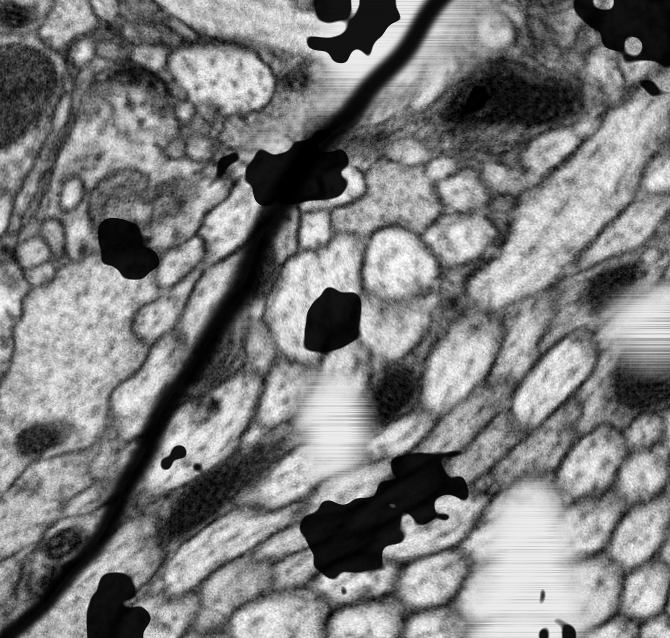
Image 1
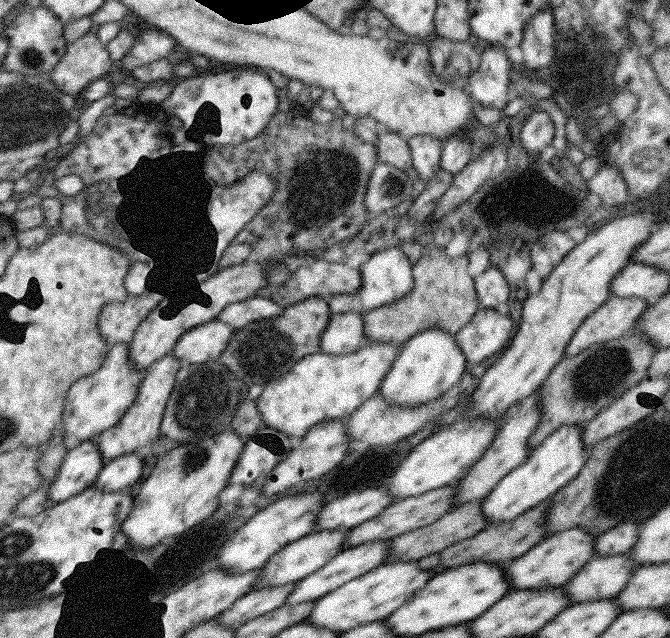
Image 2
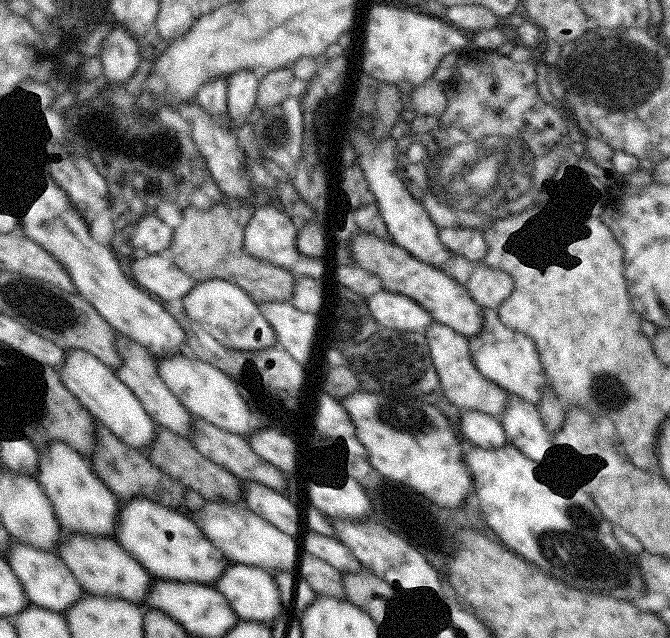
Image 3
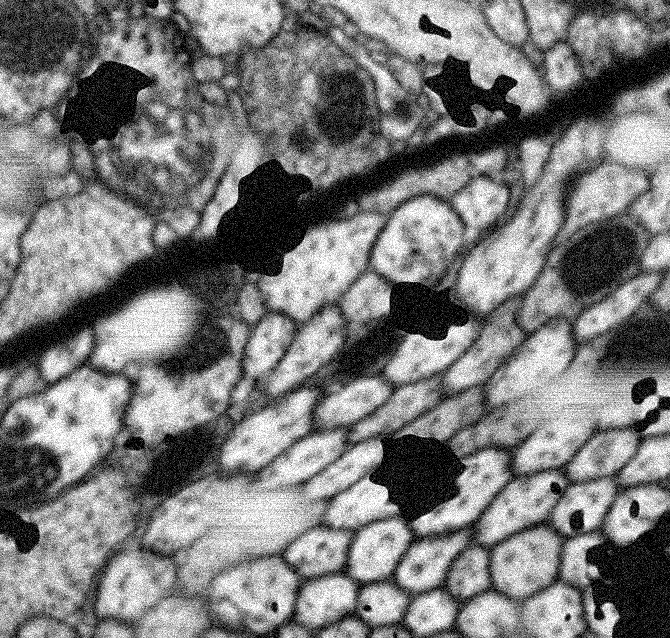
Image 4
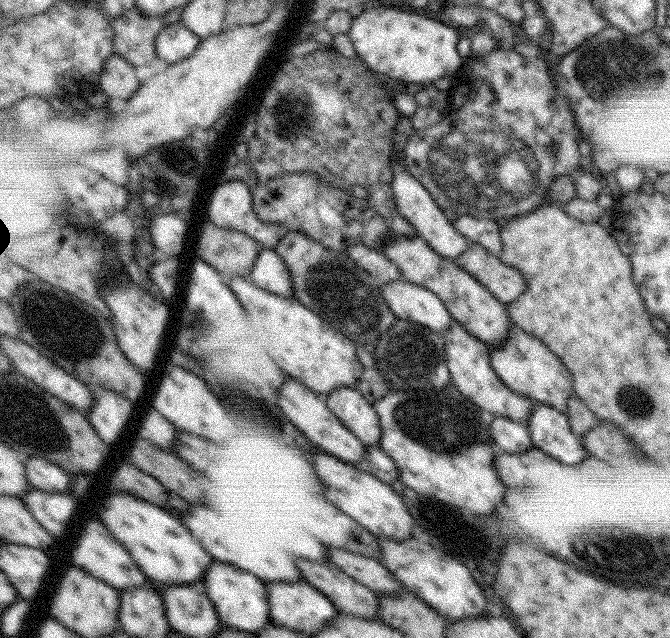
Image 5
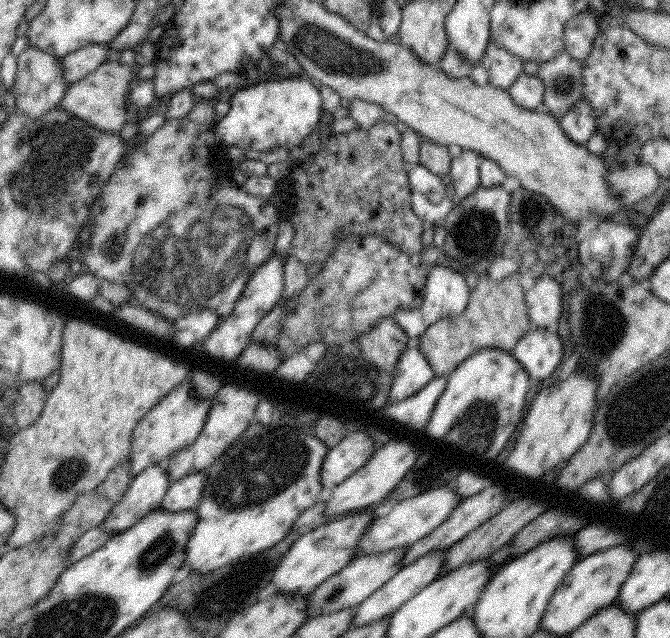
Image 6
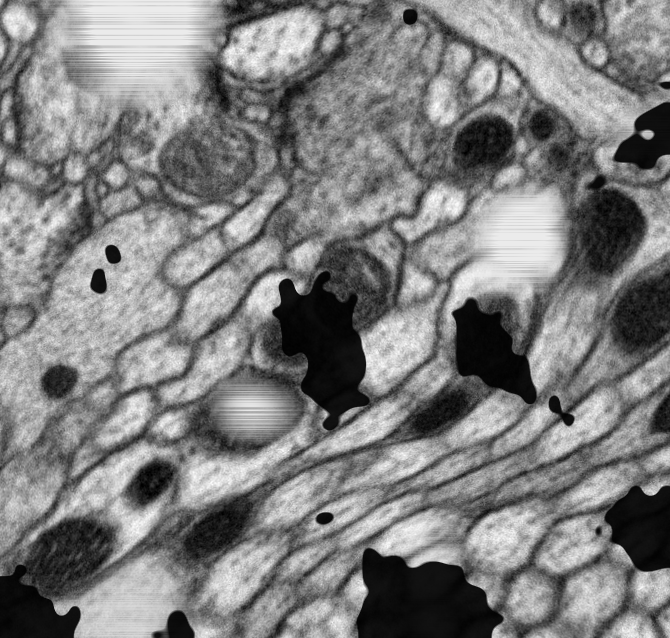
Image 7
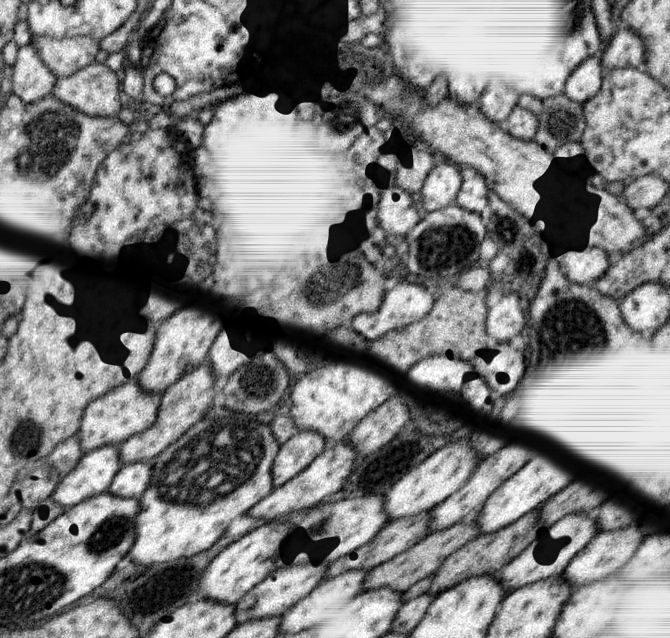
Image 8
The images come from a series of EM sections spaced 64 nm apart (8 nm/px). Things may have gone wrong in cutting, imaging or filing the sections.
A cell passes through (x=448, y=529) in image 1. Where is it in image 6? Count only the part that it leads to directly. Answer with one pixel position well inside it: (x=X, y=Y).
(x=454, y=594)

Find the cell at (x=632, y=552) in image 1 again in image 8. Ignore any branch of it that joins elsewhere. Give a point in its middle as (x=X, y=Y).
(x=591, y=610)

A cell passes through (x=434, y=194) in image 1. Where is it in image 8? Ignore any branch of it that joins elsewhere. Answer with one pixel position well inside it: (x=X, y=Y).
(x=457, y=324)

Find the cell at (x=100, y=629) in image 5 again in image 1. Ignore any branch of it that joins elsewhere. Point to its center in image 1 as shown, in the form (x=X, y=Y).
(x=585, y=594)

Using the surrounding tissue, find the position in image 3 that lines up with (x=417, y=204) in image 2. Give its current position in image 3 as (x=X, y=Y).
(x=245, y=152)

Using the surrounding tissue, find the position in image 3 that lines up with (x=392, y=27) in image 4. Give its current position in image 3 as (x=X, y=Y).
(x=289, y=44)

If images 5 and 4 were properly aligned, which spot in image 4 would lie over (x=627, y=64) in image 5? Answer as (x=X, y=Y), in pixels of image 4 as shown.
(x=23, y=22)

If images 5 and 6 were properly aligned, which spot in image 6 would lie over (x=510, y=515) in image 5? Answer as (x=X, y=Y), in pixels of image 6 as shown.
(x=188, y=571)

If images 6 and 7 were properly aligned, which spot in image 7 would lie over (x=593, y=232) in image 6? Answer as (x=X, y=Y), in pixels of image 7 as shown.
(x=609, y=141)

